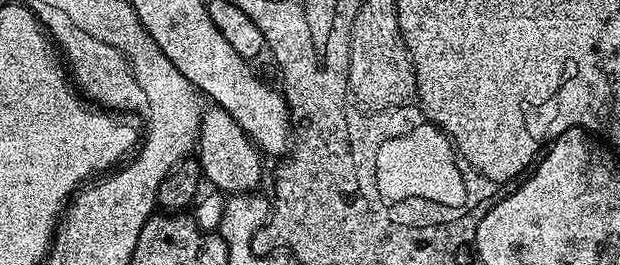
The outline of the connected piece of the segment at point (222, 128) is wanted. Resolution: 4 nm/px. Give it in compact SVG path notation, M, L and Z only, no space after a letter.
M209 108L201 115L201 137L195 157L201 163L201 172L206 183L222 195L248 194L256 191L261 182L262 155L253 145L249 135L235 124L226 110Z

